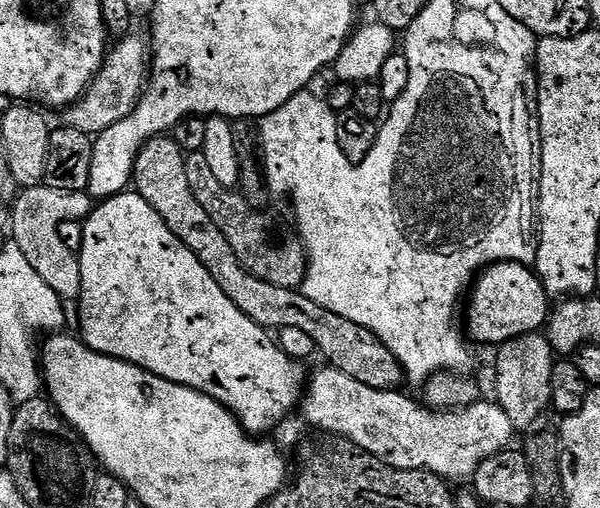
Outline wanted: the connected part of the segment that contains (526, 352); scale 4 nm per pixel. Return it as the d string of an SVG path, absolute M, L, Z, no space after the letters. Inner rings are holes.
M530 333L500 345L495 360L495 402L505 411L516 431L530 431L548 411L552 398L552 366L555 351L544 333Z

